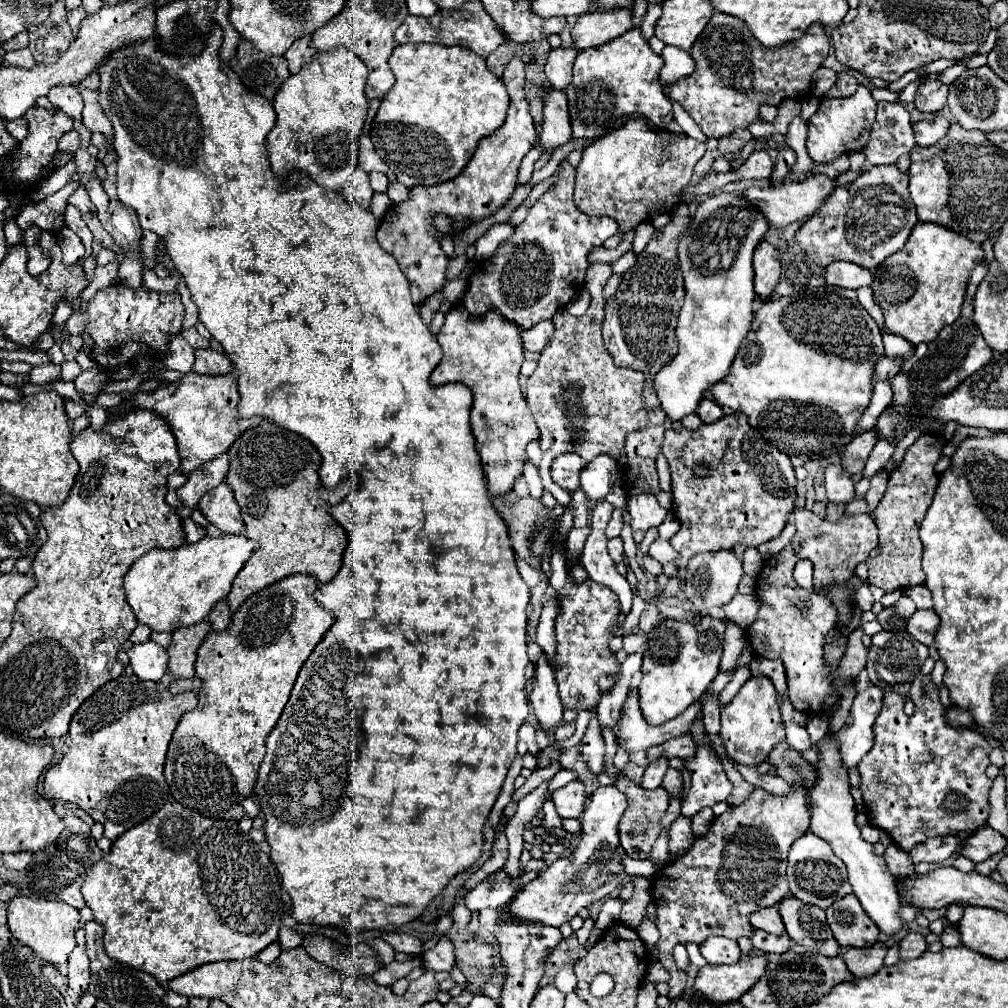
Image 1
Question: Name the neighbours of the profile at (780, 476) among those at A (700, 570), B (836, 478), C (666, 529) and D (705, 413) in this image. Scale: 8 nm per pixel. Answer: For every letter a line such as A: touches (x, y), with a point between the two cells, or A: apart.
A: touches (706, 552)
B: apart
C: touches (676, 522)
D: touches (715, 420)

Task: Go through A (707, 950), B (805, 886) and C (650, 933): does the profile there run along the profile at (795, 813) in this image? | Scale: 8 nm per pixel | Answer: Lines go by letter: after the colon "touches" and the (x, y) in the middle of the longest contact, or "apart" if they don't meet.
A: touches (720, 936)
B: touches (786, 861)
C: touches (658, 932)

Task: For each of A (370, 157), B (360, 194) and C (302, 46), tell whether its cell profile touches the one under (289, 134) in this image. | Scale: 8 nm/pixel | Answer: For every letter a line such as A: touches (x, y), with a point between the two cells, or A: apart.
A: touches (356, 150)
B: touches (348, 177)
C: touches (304, 65)

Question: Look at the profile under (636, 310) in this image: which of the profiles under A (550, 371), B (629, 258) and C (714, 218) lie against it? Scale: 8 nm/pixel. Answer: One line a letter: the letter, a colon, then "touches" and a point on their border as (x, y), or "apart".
A: touches (622, 365)
B: touches (631, 266)
C: touches (678, 313)

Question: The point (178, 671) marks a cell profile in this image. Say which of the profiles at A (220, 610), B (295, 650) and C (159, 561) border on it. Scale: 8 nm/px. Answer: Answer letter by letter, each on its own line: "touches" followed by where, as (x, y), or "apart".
A: touches (209, 623)
B: touches (196, 652)
C: touches (187, 626)

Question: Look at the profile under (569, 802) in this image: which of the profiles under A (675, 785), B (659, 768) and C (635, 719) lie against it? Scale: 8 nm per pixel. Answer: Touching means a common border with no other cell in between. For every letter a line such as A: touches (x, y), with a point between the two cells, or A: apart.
A: apart
B: apart
C: apart

